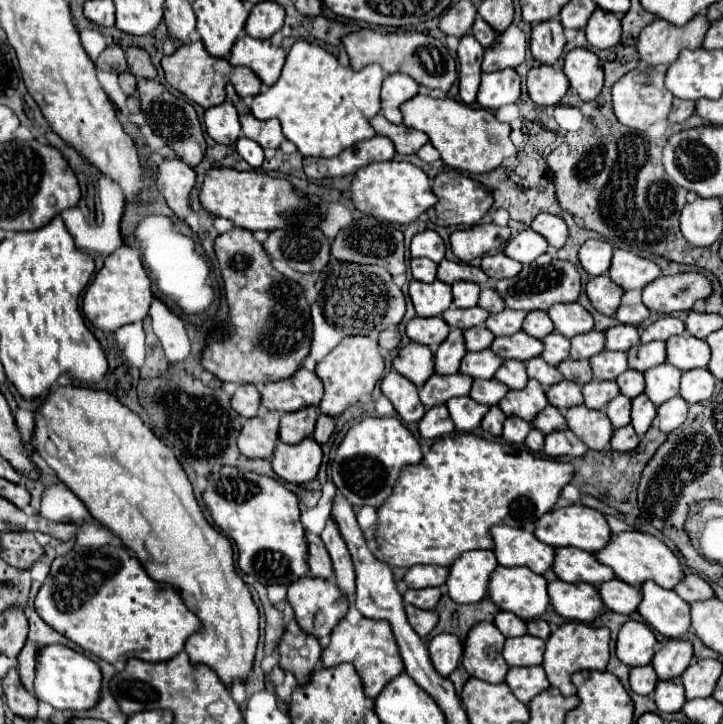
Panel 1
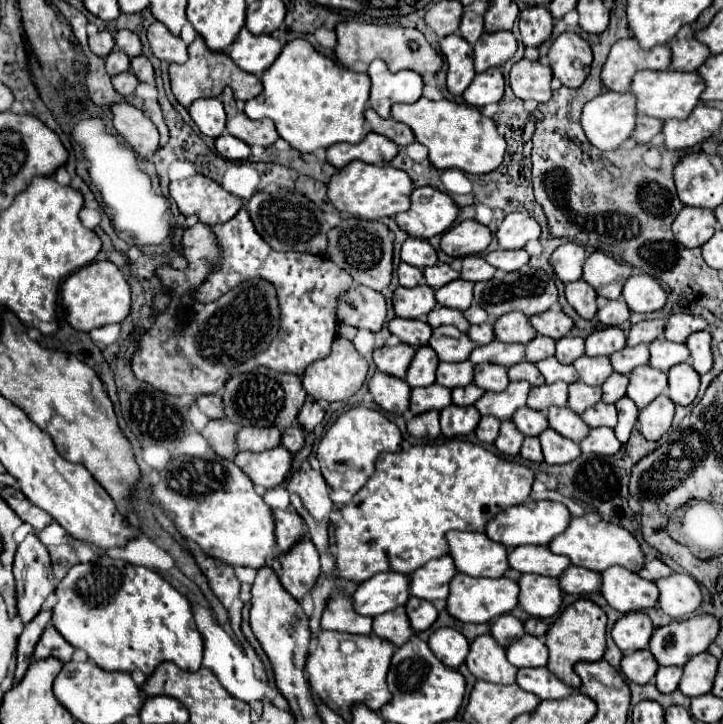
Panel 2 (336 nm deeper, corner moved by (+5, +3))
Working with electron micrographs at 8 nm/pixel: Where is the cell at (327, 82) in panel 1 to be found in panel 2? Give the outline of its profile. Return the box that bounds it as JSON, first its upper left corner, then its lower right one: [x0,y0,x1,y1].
[245,39,371,153]

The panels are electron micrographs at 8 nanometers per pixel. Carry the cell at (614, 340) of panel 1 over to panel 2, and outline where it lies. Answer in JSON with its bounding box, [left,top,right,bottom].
[585,327,625,355]

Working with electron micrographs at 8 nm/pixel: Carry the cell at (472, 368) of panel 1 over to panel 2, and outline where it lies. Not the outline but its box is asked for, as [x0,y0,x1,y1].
[437,361,473,389]

